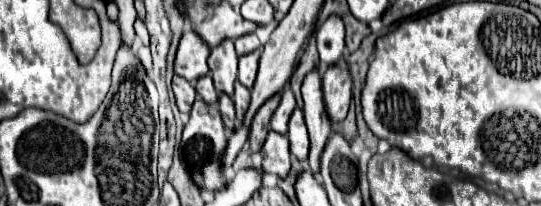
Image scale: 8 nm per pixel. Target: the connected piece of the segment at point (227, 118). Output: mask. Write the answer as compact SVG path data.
M227 94L219 96L219 110L221 110L221 116L223 116L225 128L229 132L233 132L233 128L235 128L235 106L233 106L233 100Z

